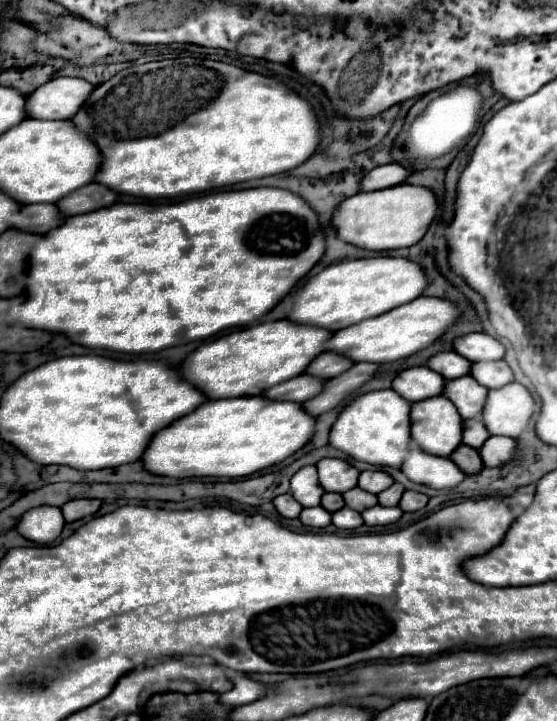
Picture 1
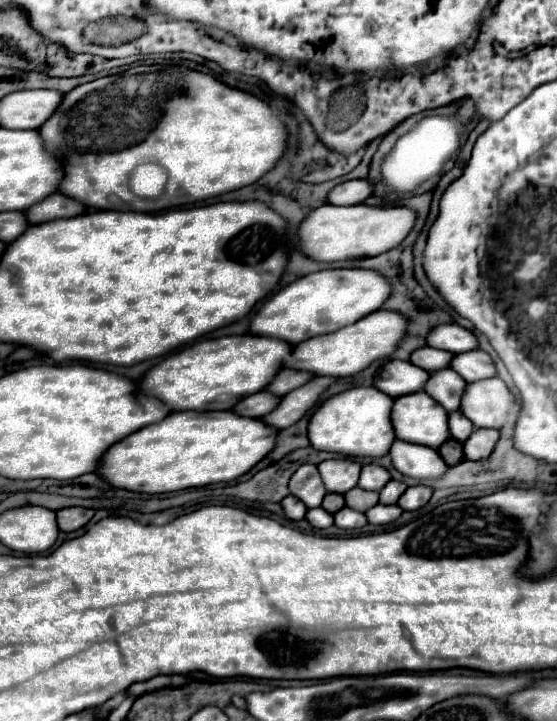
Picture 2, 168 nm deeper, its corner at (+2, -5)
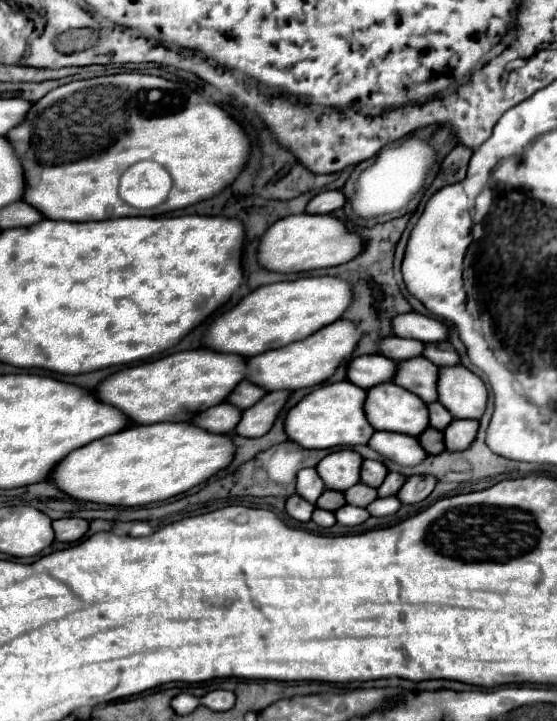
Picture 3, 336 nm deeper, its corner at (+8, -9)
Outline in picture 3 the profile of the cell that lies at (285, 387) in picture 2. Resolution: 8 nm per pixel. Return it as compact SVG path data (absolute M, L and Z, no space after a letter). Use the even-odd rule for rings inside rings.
M241 381L229 395L225 403L235 405L237 409L247 409L251 405L255 405L255 401L259 401L265 395L265 391L249 381Z

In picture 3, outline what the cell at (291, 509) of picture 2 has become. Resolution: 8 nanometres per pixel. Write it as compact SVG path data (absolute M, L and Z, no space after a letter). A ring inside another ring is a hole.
M293 495L287 499L287 513L297 521L309 521L313 511L315 511L315 505L311 505L309 501L305 501L299 495Z

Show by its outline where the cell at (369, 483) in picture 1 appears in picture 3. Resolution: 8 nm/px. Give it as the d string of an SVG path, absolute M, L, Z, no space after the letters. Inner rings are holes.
M363 461L361 465L361 481L373 487L379 487L383 483L383 479L387 477L387 467L381 461Z

